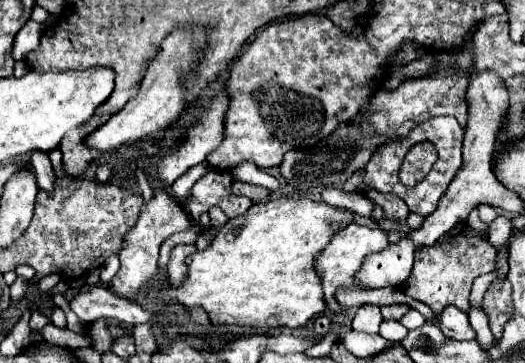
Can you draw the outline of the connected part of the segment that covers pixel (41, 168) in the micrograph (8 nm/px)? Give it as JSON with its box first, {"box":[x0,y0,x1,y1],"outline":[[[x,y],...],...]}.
{"box":[30,153,56,193],"outline":[[[32,153],[30,155],[30,163],[36,171],[36,177],[38,177],[38,187],[46,193],[52,193],[54,191],[54,181],[56,181],[56,175],[52,171],[52,165],[50,165],[50,159],[46,153]]]}

